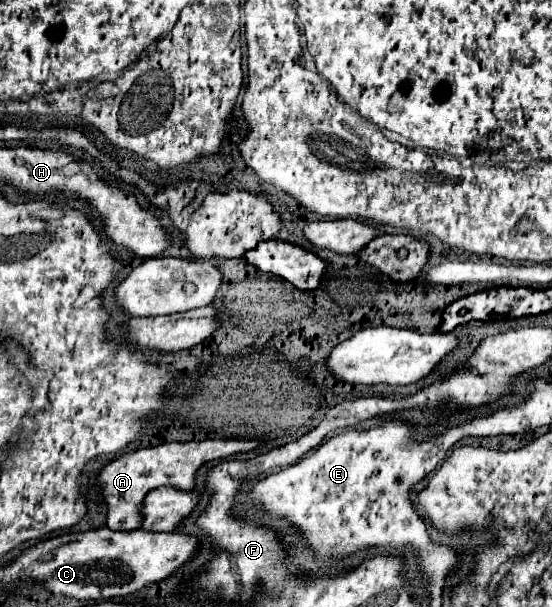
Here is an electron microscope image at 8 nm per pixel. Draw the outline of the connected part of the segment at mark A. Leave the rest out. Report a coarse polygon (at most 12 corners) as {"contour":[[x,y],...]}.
{"contour":[[256,441],[142,447],[108,461],[98,485],[110,529],[138,529],[144,495],[190,491],[206,461]]}

